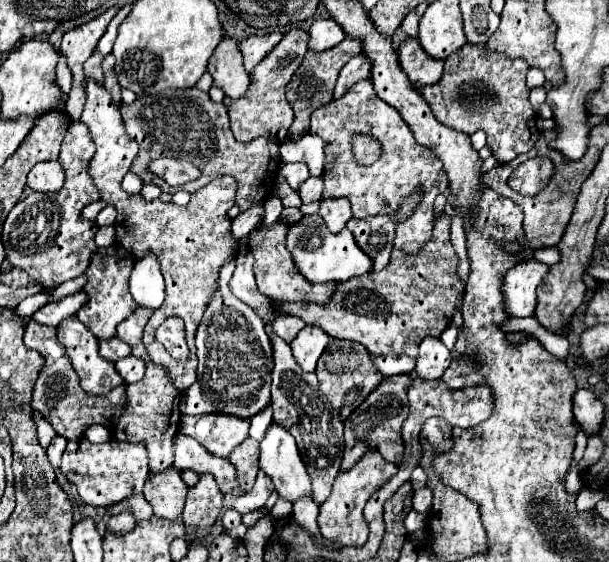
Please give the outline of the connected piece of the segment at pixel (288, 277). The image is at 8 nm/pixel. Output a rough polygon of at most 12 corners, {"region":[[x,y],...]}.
{"region":[[288,224],[250,232],[256,284],[284,302],[328,304],[336,284],[310,284],[284,246]]}

